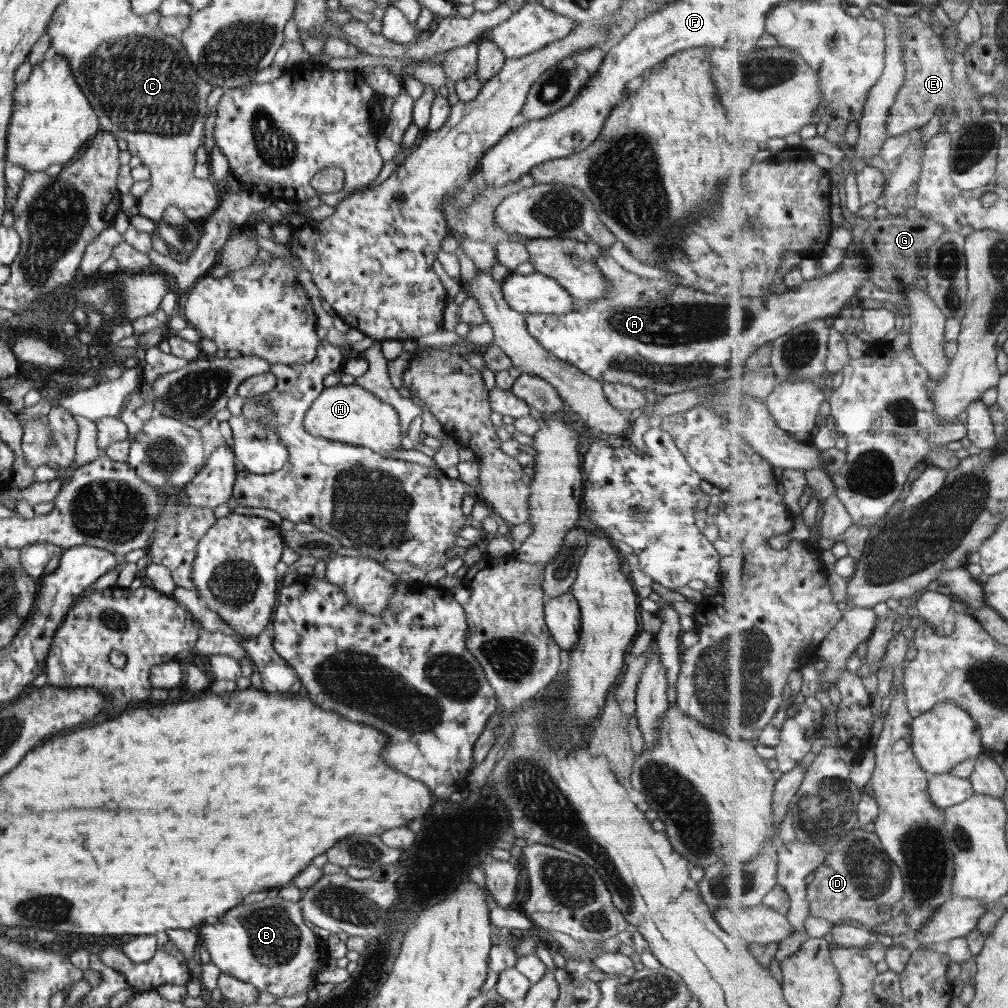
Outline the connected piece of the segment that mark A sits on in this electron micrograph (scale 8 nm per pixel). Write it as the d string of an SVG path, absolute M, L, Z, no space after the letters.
M861 243L860 249L854 249L854 247L850 245L846 248L846 263L844 263L844 266L842 266L838 272L834 272L833 274L820 273L816 279L810 280L809 282L806 281L800 286L790 289L790 291L785 294L774 293L770 296L752 298L748 296L714 296L714 294L704 294L704 292L686 288L685 286L669 284L667 281L649 280L646 277L640 277L632 272L626 271L619 263L616 263L612 257L598 254L595 250L594 262L596 262L596 268L600 268L600 272L604 274L604 280L606 280L606 286L608 286L608 289L606 289L606 297L594 301L592 304L586 304L586 306L580 307L578 310L569 312L566 315L528 315L526 316L526 329L528 329L528 333L530 333L536 341L539 341L540 345L548 350L548 352L556 356L556 358L570 363L593 379L599 380L602 383L609 382L632 385L637 389L648 389L650 392L656 392L656 394L662 396L675 394L676 392L686 392L692 388L703 388L704 386L710 386L712 383L722 382L722 380L733 379L734 377L744 377L745 373L749 370L749 359L760 347L773 343L781 337L787 336L793 329L798 329L800 326L812 323L814 320L829 320L835 317L839 312L847 308L852 298L858 297L860 288L865 285L868 280L873 280L872 272L875 271L872 269L872 261L868 261L864 244Z

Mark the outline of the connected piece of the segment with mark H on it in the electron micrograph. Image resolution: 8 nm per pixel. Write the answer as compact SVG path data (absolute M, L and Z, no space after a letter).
M356 383L324 387L306 412L303 425L312 436L371 448L380 454L408 445L400 431L398 412Z

